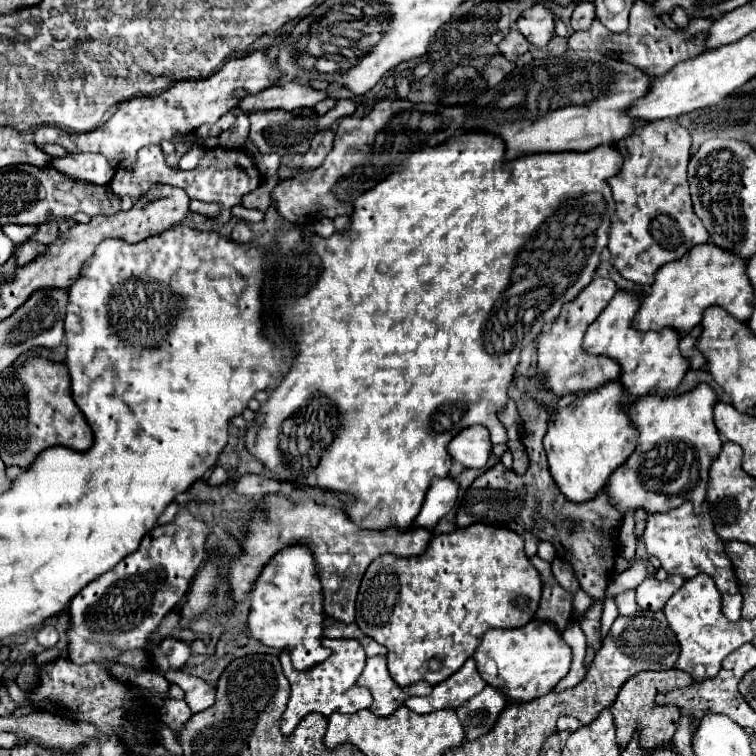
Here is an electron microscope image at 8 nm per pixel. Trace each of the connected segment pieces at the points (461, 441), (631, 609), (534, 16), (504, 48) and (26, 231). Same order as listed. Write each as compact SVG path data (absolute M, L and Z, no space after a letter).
M469 426L449 442L449 454L465 468L485 468L491 454L489 430L485 426Z
M635 590L623 592L619 596L615 596L615 604L619 610L619 616L631 616L637 610L637 602L635 602Z
M533 4L527 8L519 20L517 30L537 48L543 48L553 36L553 14L543 4Z
M517 30L509 32L509 34L505 36L505 40L499 44L499 52L501 52L509 62L515 62L515 60L517 60L519 56L523 56L527 50L529 50L529 42L527 42Z
M7 224L3 226L5 234L15 242L15 244L21 244L25 240L29 240L35 232L37 232L37 224L27 224L27 226L19 226L19 224Z

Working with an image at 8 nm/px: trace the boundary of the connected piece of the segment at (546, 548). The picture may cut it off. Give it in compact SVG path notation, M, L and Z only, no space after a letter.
M540 541L537 555L541 559L551 563L556 558L555 548L550 542Z

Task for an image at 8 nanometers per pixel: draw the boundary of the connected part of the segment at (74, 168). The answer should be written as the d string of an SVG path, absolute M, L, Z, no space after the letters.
M67 154L65 158L55 158L53 168L65 174L67 178L99 186L109 184L115 174L105 156L93 156L93 154L77 154L77 156Z

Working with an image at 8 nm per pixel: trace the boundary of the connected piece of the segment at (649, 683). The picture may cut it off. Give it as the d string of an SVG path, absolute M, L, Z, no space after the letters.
M675 668L665 670L665 672L641 672L637 676L633 676L633 680L629 680L629 684L625 684L625 688L621 688L615 704L611 706L615 726L617 726L617 744L621 748L625 748L629 744L633 732L639 732L639 746L645 750L653 750L653 748L667 744L677 730L681 712L677 706L655 704L655 696L657 696L657 692L669 692L669 690L685 688L691 684L693 684L693 678L687 672L681 672Z

